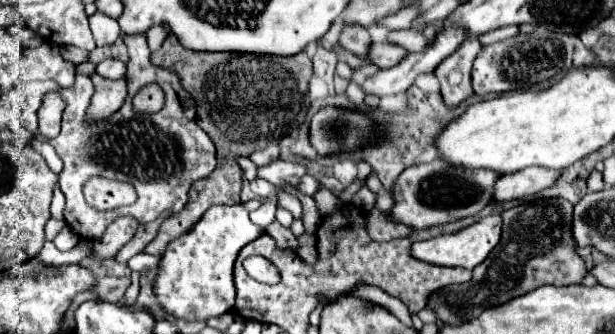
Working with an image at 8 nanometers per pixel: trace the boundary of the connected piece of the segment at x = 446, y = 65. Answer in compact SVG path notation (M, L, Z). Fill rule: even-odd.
M466 39L450 57L446 57L436 67L434 73L440 81L440 91L446 105L456 107L474 93L470 85L470 69L482 47L484 45L478 39Z

